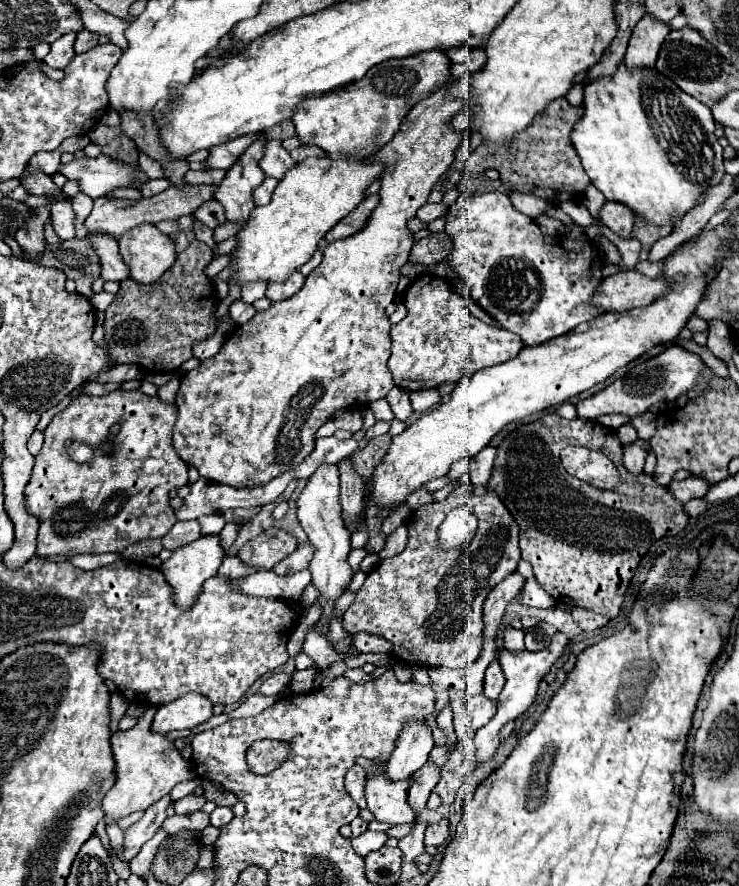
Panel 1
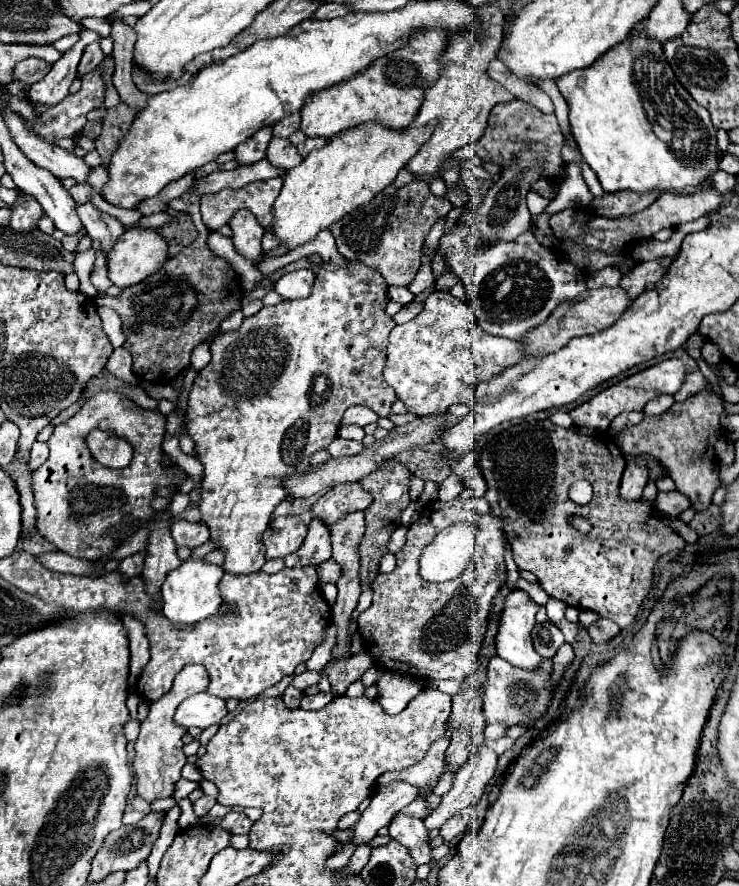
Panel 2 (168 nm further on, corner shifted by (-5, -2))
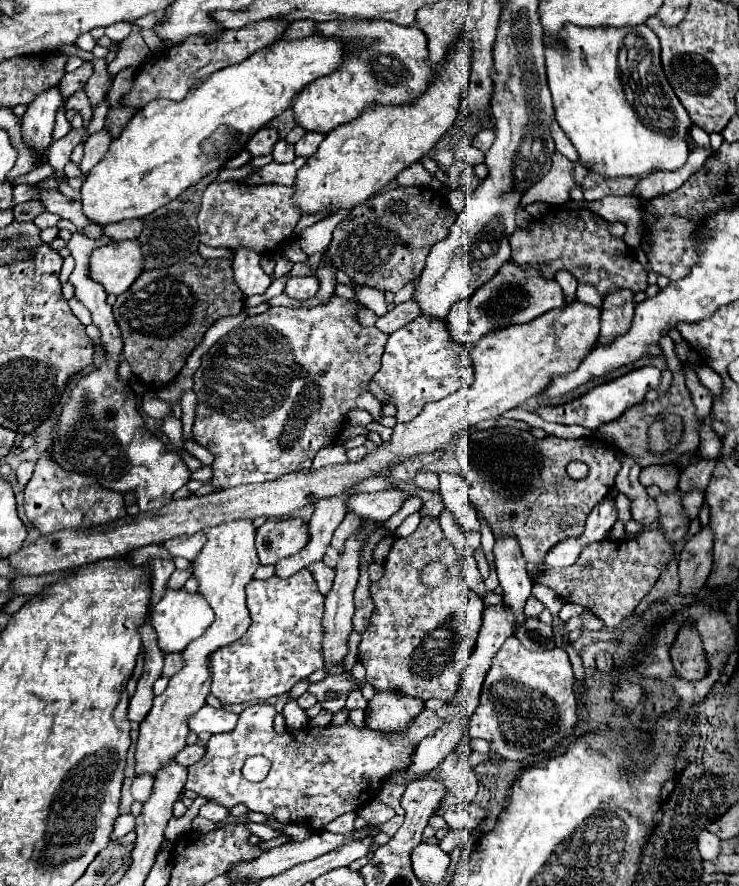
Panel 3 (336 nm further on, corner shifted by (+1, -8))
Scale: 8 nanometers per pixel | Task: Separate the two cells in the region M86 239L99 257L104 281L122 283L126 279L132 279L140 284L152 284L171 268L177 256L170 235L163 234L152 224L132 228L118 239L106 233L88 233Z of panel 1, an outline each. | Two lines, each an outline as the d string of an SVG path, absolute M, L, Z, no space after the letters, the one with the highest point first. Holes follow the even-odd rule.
M142 224L128 230L117 239L119 254L128 266L129 279L140 284L152 284L159 280L166 270L171 268L177 256L175 245L170 235L163 234L156 225Z
M88 233L86 239L90 241L91 248L99 257L101 277L104 281L122 283L129 279L128 266L124 264L122 256L119 254L116 238L106 233Z

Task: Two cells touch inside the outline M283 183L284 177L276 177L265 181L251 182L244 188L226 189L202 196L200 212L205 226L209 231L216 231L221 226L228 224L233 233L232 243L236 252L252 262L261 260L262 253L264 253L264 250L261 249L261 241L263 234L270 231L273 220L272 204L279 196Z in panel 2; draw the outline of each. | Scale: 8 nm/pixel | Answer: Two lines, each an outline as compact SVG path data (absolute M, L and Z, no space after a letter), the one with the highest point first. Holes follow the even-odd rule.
M284 177L265 181L251 182L244 188L226 189L207 194L201 198L201 216L209 231L216 231L227 225L239 209L248 209L255 215L265 231L270 231L272 224L272 204L279 196Z
M239 209L231 217L228 226L231 227L233 233L232 243L236 252L252 262L261 260L262 253L264 253L261 249L261 241L266 231L255 215L252 215L248 209Z

